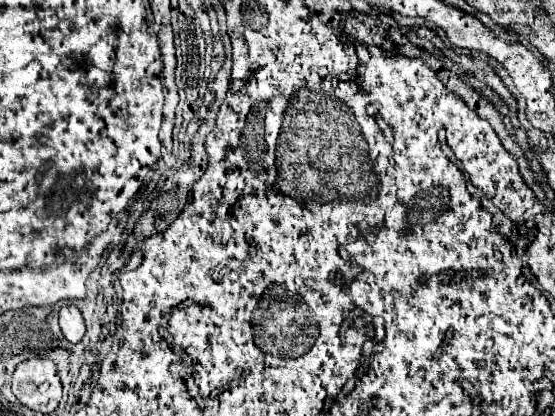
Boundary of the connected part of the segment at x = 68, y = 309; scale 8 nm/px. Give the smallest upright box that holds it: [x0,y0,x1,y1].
[58,305,84,343]

